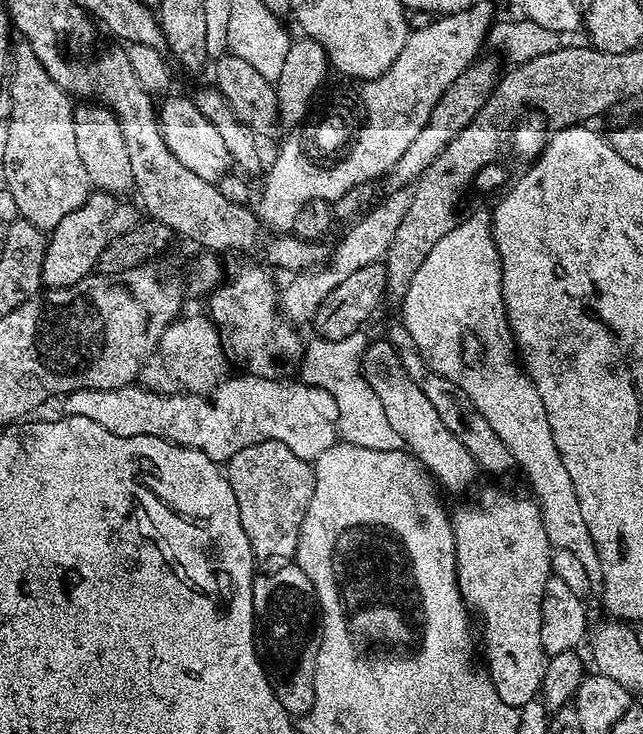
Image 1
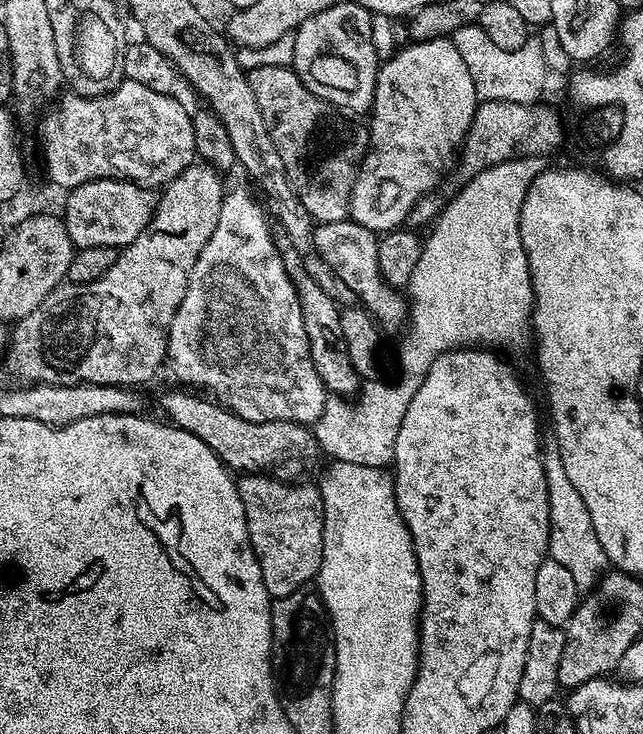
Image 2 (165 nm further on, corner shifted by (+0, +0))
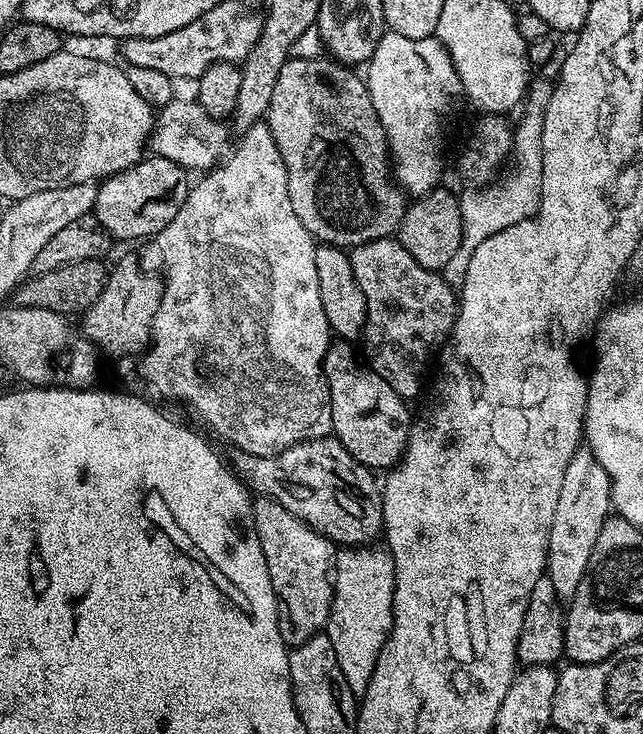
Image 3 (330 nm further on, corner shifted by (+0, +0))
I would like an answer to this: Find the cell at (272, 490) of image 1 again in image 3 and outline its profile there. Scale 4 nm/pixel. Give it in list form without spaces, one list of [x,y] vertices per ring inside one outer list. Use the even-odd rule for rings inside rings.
[[[253,499],[252,524],[256,527],[258,542],[262,542],[262,554],[266,554],[274,594],[282,605],[280,633],[285,644],[295,646],[328,623],[334,587],[330,579],[334,572],[333,545],[277,500]]]

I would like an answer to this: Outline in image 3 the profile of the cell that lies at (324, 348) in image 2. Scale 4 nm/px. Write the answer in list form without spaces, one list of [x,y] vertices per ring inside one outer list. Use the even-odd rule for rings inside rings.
[[[339,338],[329,343],[324,355],[324,381],[328,383],[332,407],[332,432],[340,445],[356,459],[373,470],[391,470],[400,463],[408,445],[409,405],[387,382],[382,382],[367,363],[356,361],[351,343]]]

